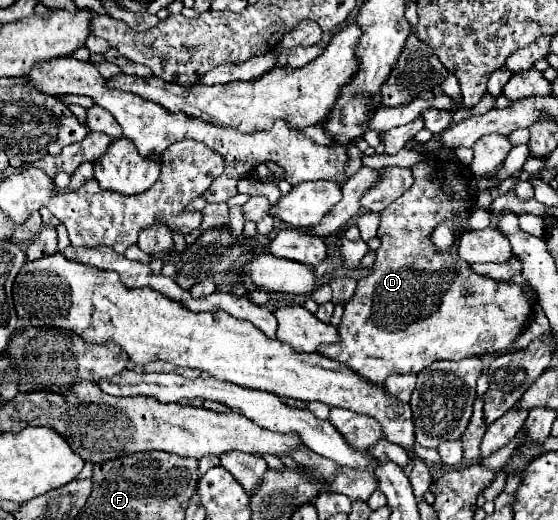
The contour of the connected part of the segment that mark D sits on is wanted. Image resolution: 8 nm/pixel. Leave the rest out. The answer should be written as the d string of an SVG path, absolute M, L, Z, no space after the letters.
M424 159L410 169L414 185L380 211L380 247L376 249L376 261L372 265L372 273L358 281L352 301L344 305L344 315L338 325L340 341L320 345L318 349L318 353L356 369L360 377L366 377L372 383L384 383L384 379L394 373L416 375L434 361L442 359L460 361L464 357L480 357L512 349L516 337L524 333L526 323L534 317L534 305L524 285L512 281L492 281L490 277L472 273L470 265L460 261L456 245L452 245L448 253L436 253L436 249L432 249L430 235L440 221L468 217L472 213L472 205L478 195L472 171L464 163L438 163L434 159Z

